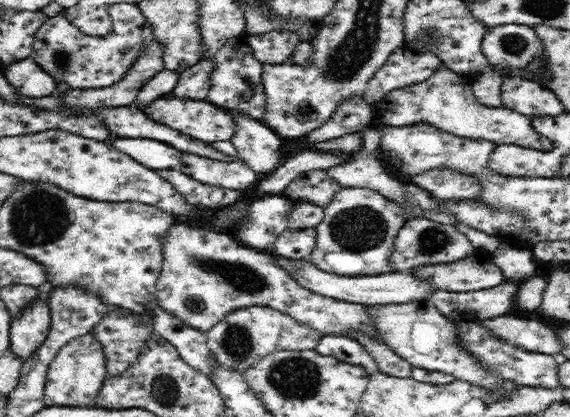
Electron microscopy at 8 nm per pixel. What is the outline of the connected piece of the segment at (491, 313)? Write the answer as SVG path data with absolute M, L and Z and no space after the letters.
M504 282L497 287L472 292L434 290L427 298L449 320L495 319L513 311L517 284Z

